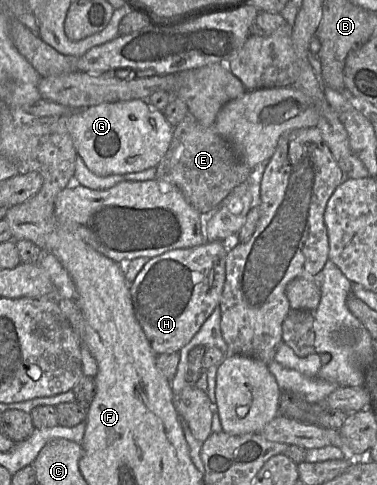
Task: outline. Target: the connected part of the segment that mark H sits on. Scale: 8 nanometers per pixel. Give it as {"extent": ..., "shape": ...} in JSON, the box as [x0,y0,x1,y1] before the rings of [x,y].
{"extent":[129,233,238,355],"shape":[[[237,233],[236,237],[228,237],[223,241],[167,251],[149,258],[134,281],[130,283],[129,291],[135,317],[157,355],[179,351],[190,342],[206,319],[219,306],[226,280],[226,257],[229,250],[238,243]]]}

